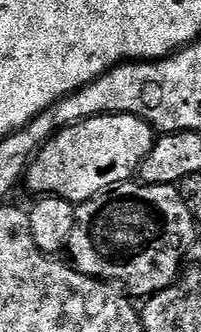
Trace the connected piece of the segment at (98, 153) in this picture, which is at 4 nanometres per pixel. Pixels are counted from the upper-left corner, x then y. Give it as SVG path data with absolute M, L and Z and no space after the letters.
M93 116L81 120L79 124L59 128L58 133L43 144L26 165L24 188L26 184L28 191L38 192L34 194L53 194L61 200L69 200L75 206L80 205L110 188L117 188L119 184L127 183L137 173L148 152L152 150L155 139L156 132L150 127L150 123L135 116Z

